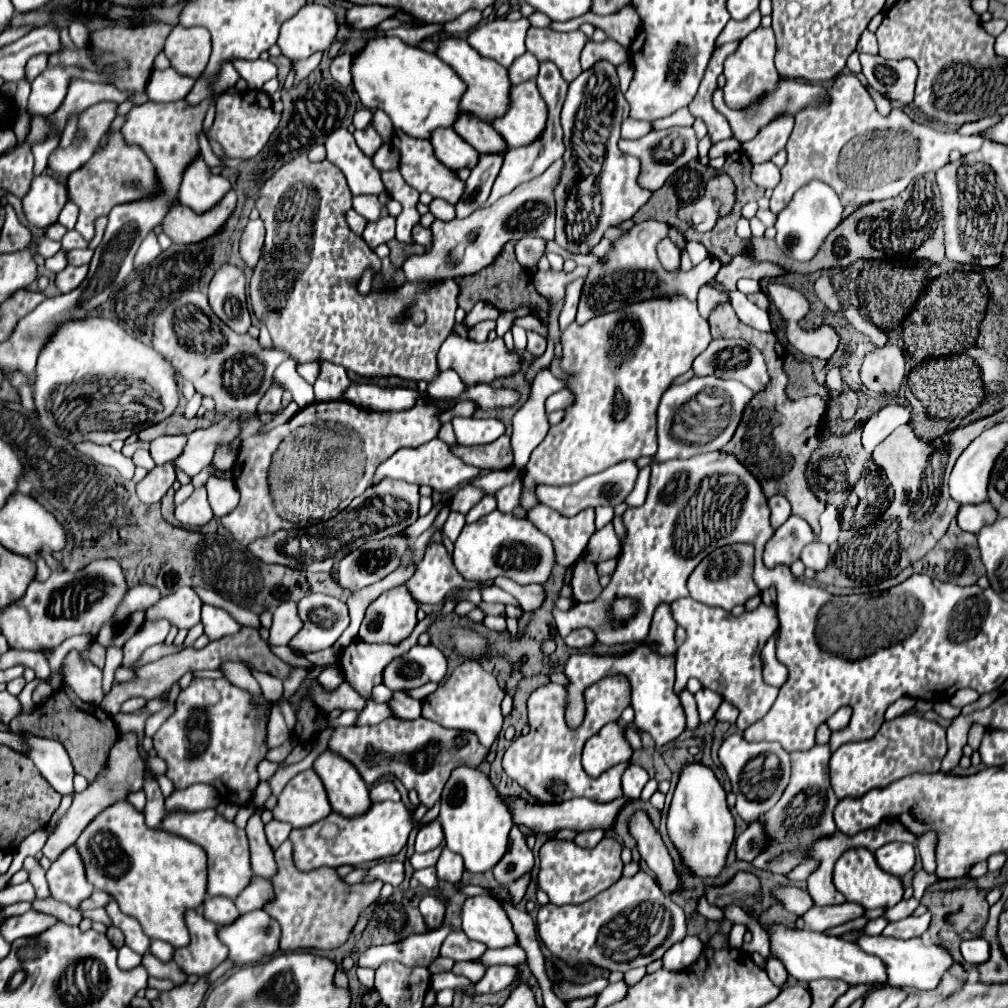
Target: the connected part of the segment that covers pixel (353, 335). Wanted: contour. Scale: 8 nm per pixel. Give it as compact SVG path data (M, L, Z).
M300 155L284 163L260 187L256 209L266 225L266 243L250 279L250 301L254 315L270 331L276 349L290 353L298 363L326 359L366 379L400 377L408 381L432 381L438 375L436 353L454 329L460 287L454 279L434 283L404 281L400 287L384 283L362 295L358 291L360 279L366 269L372 269L374 279L380 275L380 257L346 223L346 211L352 209L352 193L340 169L326 159L312 163Z

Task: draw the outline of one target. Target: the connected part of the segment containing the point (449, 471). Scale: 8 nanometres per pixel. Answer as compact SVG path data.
M432 439L430 443L424 443L420 447L406 447L406 449L396 451L390 459L386 459L376 469L374 483L384 479L384 477L392 477L392 479L402 479L402 481L416 483L416 485L428 485L436 493L446 497L446 495L454 493L456 489L460 489L462 485L470 483L474 477L478 477L478 473L480 471L477 467L470 467L462 459L458 459L442 439Z

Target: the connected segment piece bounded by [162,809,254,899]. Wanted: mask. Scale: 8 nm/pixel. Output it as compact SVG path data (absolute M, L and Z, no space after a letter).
M206 809L200 813L170 813L162 821L162 829L166 829L172 835L184 837L192 843L198 843L206 855L208 855L208 897L228 897L236 899L254 877L252 865L250 865L250 845L248 837L242 829L238 829L234 823L220 817L214 809Z

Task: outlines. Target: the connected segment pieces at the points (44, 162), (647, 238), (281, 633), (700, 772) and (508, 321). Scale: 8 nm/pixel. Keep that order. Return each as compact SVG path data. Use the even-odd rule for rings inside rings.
M52 135L52 137L48 137L48 141L42 141L42 145L34 145L32 147L32 153L34 153L34 159L36 159L36 165L34 165L36 167L36 175L40 175L48 167L48 157L58 147L58 143L60 143L60 137Z
M644 221L644 223L634 225L628 235L614 241L614 249L610 251L610 255L602 263L598 263L596 267L590 269L590 275L588 275L584 291L582 291L576 323L584 325L586 321L590 321L598 315L612 313L612 311L622 309L624 305L632 305L632 303L640 303L640 301L648 301L648 299L662 299L662 297L672 299L672 297L684 295L688 301L696 301L698 289L704 283L704 279L714 279L716 273L720 271L722 263L716 257L708 257L708 259L704 259L704 263L700 263L696 269L692 269L688 273L684 273L684 271L670 273L660 265L658 255L656 255L656 245L664 237L668 237L666 223Z
M286 603L274 609L274 621L270 627L272 645L288 645L290 639L302 629L302 621L296 613L296 603Z
M692 763L682 769L674 799L668 809L666 825L670 841L674 843L684 869L700 879L718 877L724 871L730 847L734 843L736 825L726 803L726 791L718 783L712 769L700 763Z
M520 305L520 307L512 309L512 311L502 311L502 313L500 313L500 317L496 319L497 337L503 337L506 331L510 331L510 329L512 329L512 325L514 325L514 321L516 321L516 319L526 317L526 315L538 317L538 313L534 313L530 307L524 307L524 305Z

